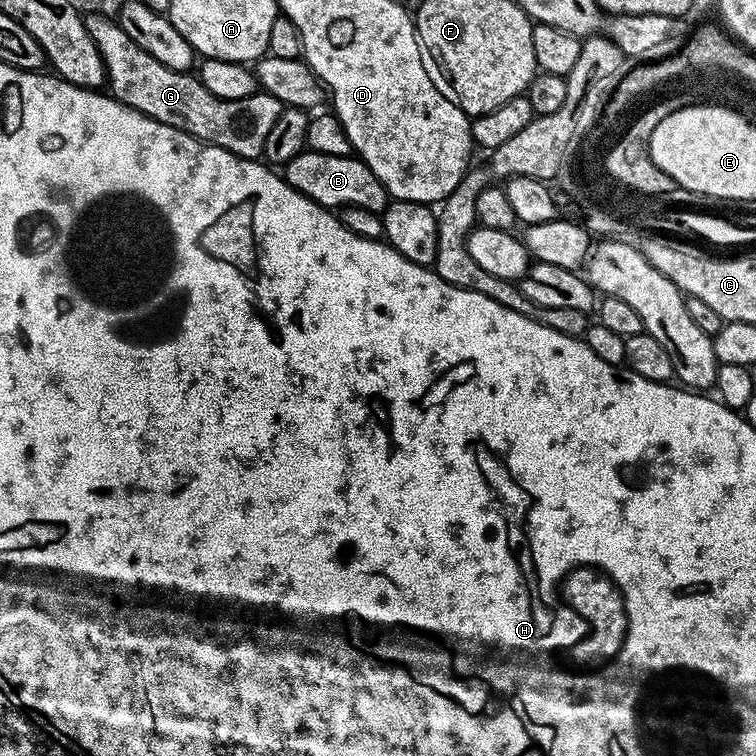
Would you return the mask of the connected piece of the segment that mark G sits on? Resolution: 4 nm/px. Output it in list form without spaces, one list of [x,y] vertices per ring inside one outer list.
[[[100,12],[94,13],[93,16],[88,14],[84,16],[84,25],[90,38],[94,38],[94,46],[98,46],[98,50],[102,54],[102,62],[108,72],[106,84],[111,95],[116,99],[166,126],[174,126],[186,134],[195,136],[197,140],[213,144],[215,148],[225,148],[227,152],[233,152],[244,160],[261,159],[262,138],[270,130],[270,126],[274,126],[274,122],[278,122],[282,111],[282,105],[278,98],[274,98],[269,92],[263,90],[258,90],[246,98],[234,98],[233,100],[218,98],[214,94],[210,94],[210,90],[206,90],[206,86],[202,86],[202,82],[191,71],[170,70],[170,66],[162,66],[162,62],[158,62],[158,58],[150,58],[150,54],[146,54],[146,50],[142,50],[142,46],[134,46],[134,42],[130,42],[130,37],[126,34],[126,30],[122,30],[120,23],[113,17],[111,20],[110,17],[103,16]]]

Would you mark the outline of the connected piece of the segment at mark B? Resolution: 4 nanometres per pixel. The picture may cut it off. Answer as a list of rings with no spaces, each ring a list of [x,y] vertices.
[[[305,150],[290,158],[288,164],[283,165],[282,175],[291,188],[306,194],[306,198],[318,202],[323,208],[329,210],[339,210],[346,206],[362,206],[362,210],[383,213],[390,203],[390,197],[382,182],[378,182],[370,166],[366,166],[363,160],[355,155],[318,154]]]

